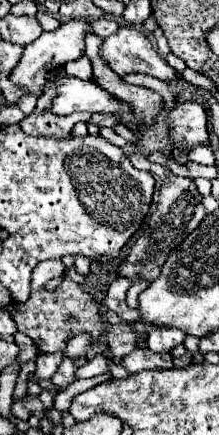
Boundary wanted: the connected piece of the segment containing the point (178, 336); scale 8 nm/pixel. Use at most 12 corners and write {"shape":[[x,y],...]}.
{"shape":[[170,327],[148,329],[148,349],[170,353],[186,333]]}

